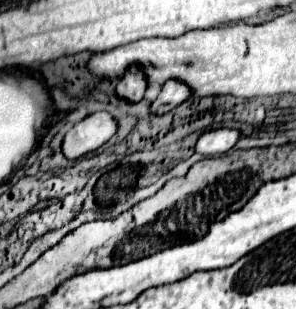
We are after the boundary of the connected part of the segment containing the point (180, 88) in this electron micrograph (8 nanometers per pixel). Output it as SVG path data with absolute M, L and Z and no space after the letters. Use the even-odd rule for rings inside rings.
M168 80L162 88L162 92L158 94L158 98L152 102L152 112L156 114L164 114L172 108L176 108L178 104L182 104L184 100L188 100L192 96L192 88L188 88L186 82L182 80Z

